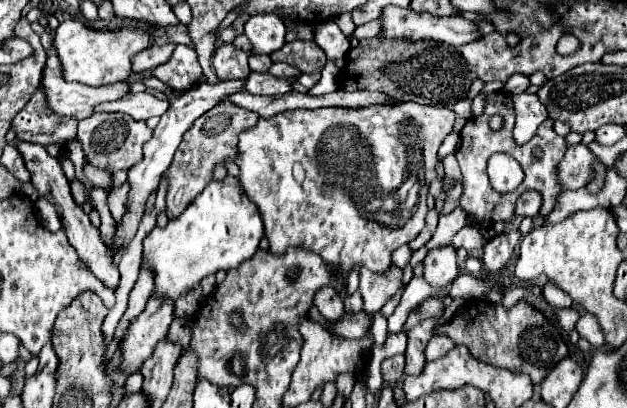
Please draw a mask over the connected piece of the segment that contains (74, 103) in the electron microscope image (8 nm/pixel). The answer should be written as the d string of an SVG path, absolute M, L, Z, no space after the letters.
M50 51L42 75L42 87L48 95L48 105L62 117L86 119L92 115L98 103L116 101L130 93L128 81L108 83L102 87L86 87L80 83L68 83L62 79L62 63L58 63L58 53Z

